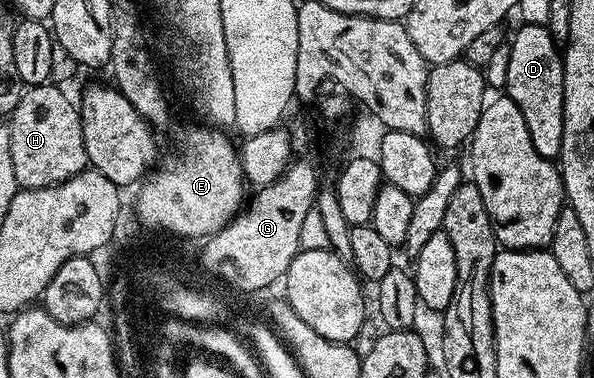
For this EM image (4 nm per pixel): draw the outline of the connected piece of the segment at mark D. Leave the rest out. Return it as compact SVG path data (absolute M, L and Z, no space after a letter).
M522 23L519 31L508 39L511 53L509 54L507 83L504 93L516 106L524 117L524 125L528 125L528 137L532 137L532 145L540 157L551 161L557 160L562 153L564 141L564 55L559 44L554 42L549 26L540 23Z

